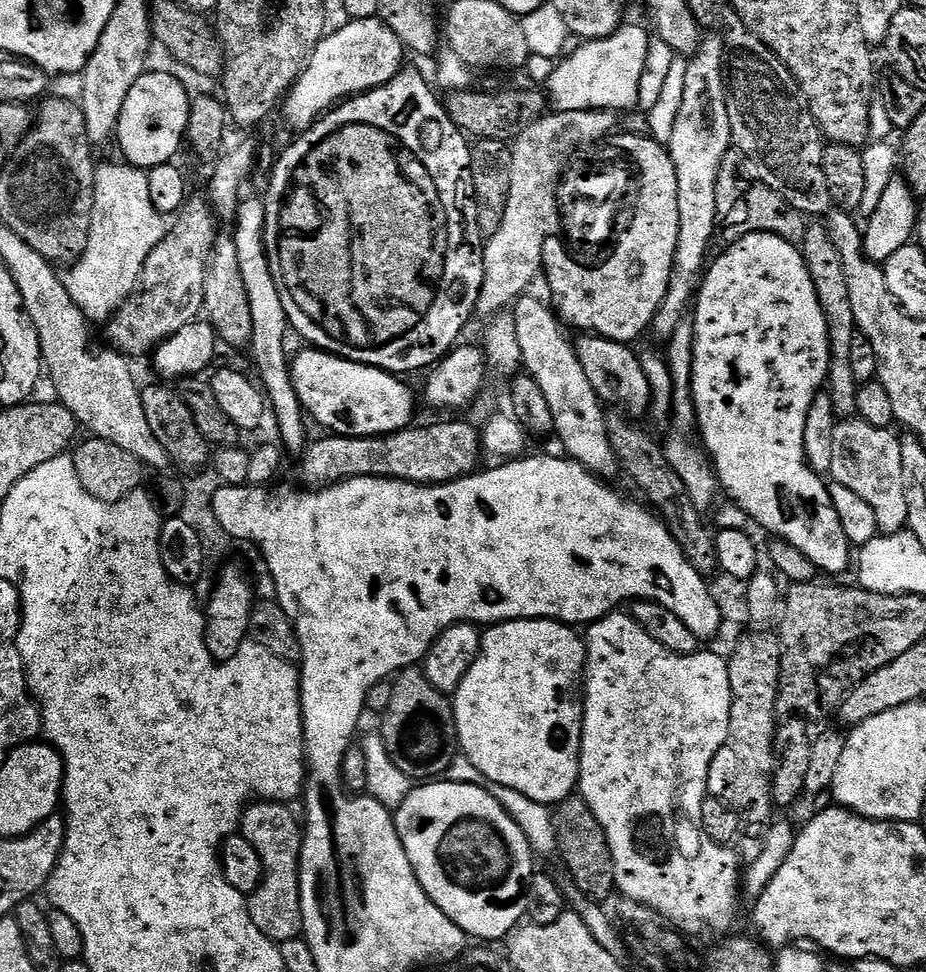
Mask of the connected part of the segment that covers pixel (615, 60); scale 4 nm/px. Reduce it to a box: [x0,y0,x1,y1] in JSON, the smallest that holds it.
[546,23,650,114]

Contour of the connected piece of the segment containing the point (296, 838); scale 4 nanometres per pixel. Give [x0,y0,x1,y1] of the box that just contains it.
[240,799,304,945]

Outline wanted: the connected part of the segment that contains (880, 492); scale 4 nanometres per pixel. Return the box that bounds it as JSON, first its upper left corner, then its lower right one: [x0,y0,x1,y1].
[831,418,908,533]

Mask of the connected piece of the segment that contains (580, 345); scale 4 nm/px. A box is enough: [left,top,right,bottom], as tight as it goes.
[574,334,652,418]

